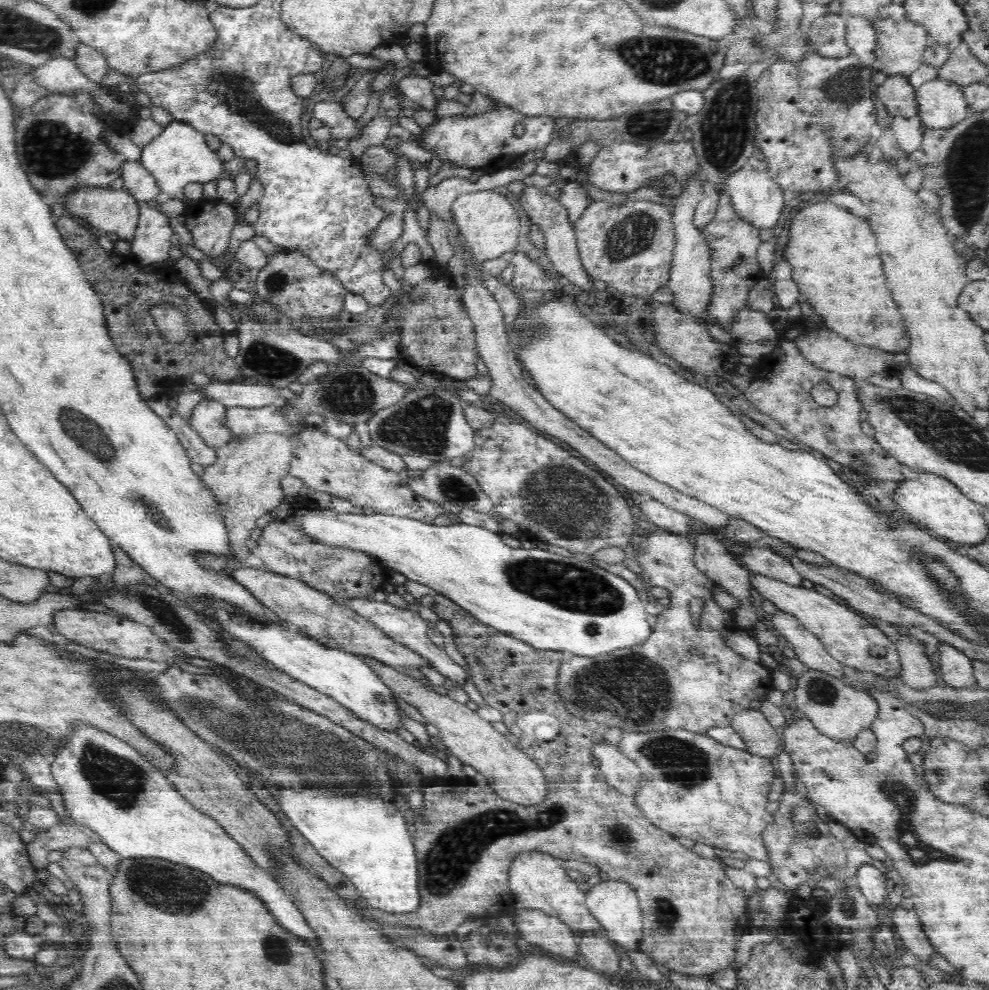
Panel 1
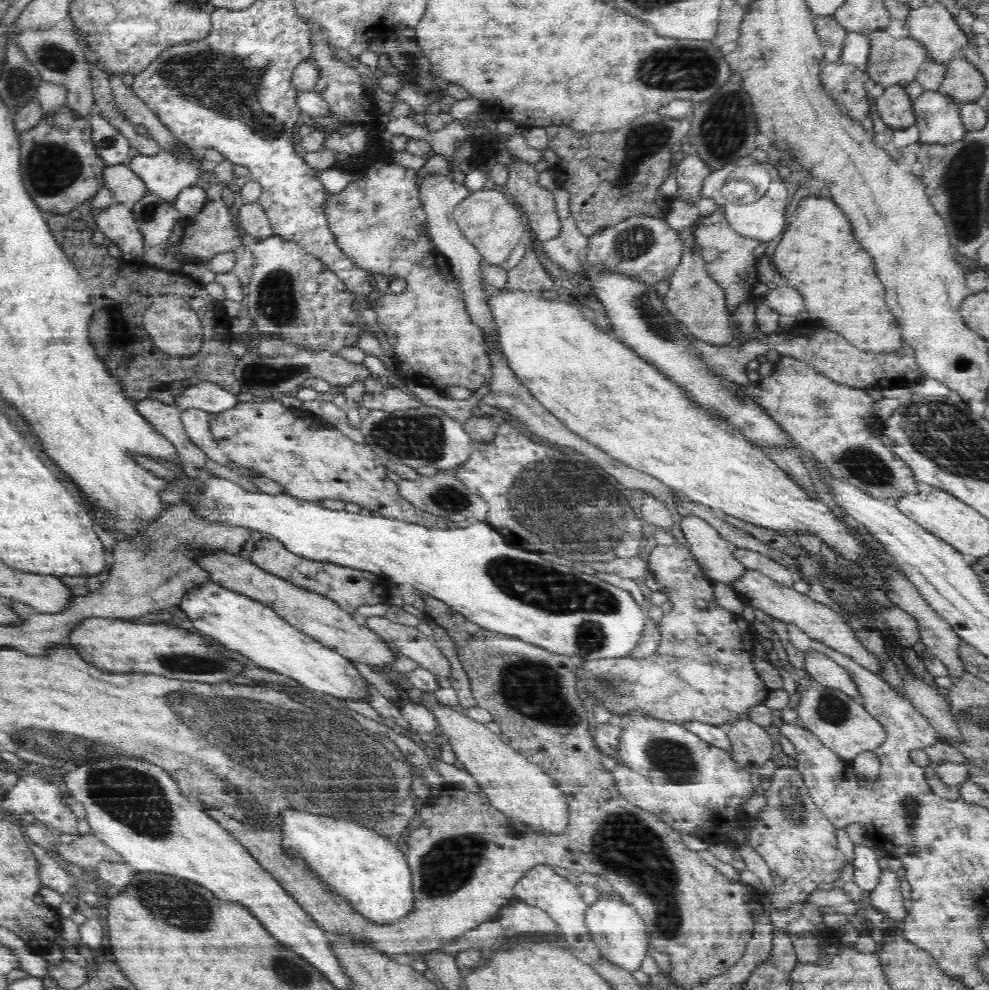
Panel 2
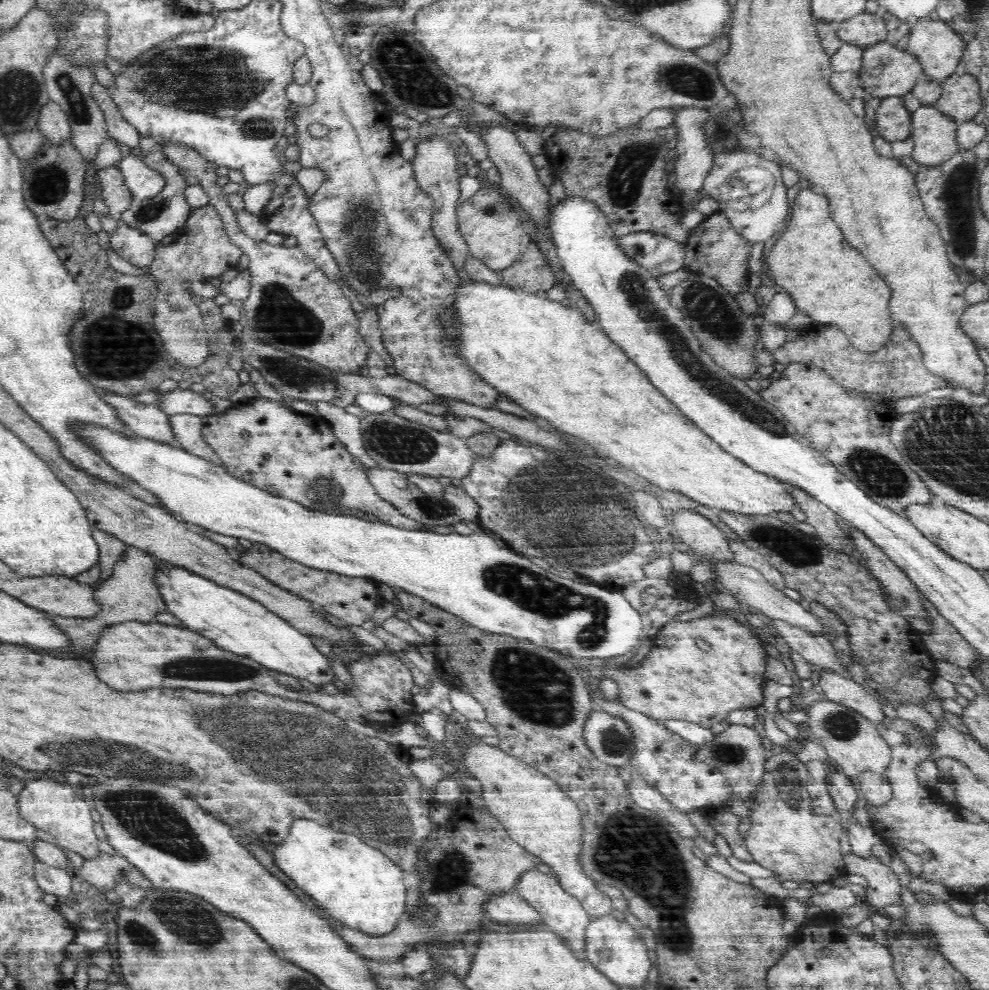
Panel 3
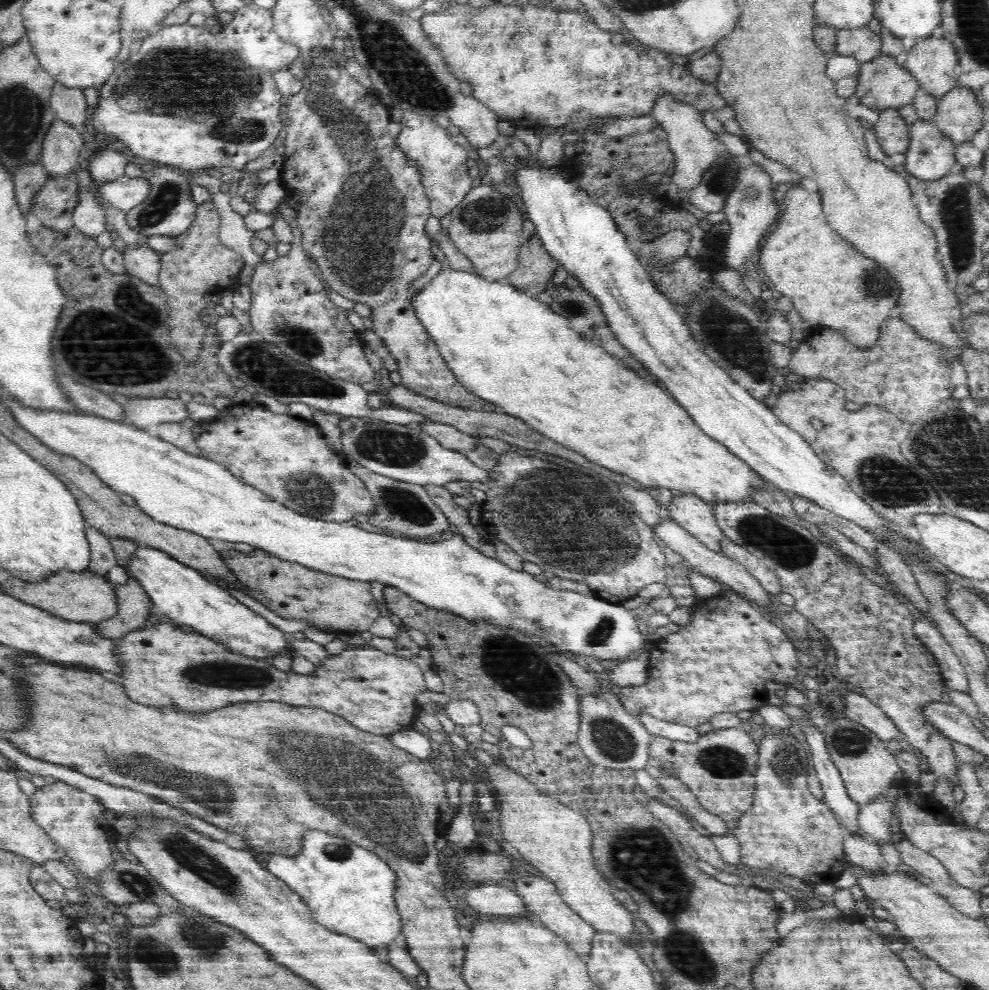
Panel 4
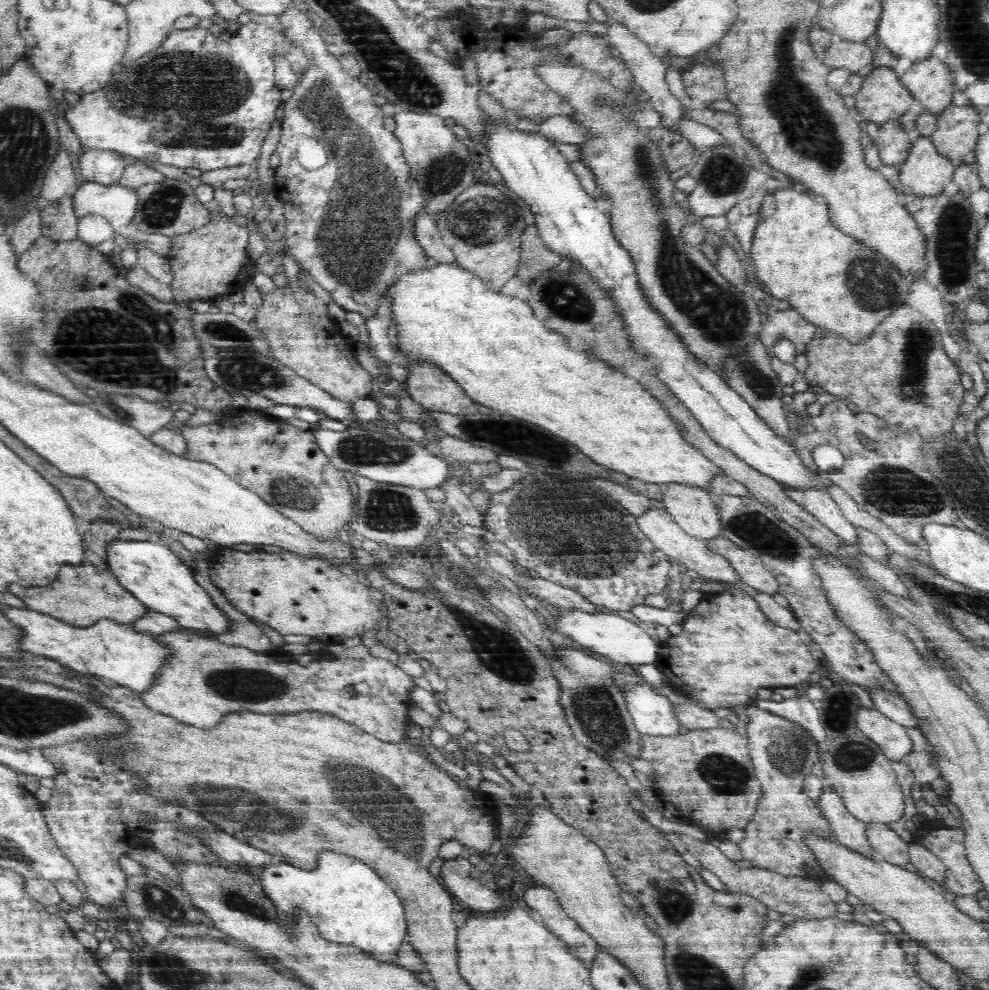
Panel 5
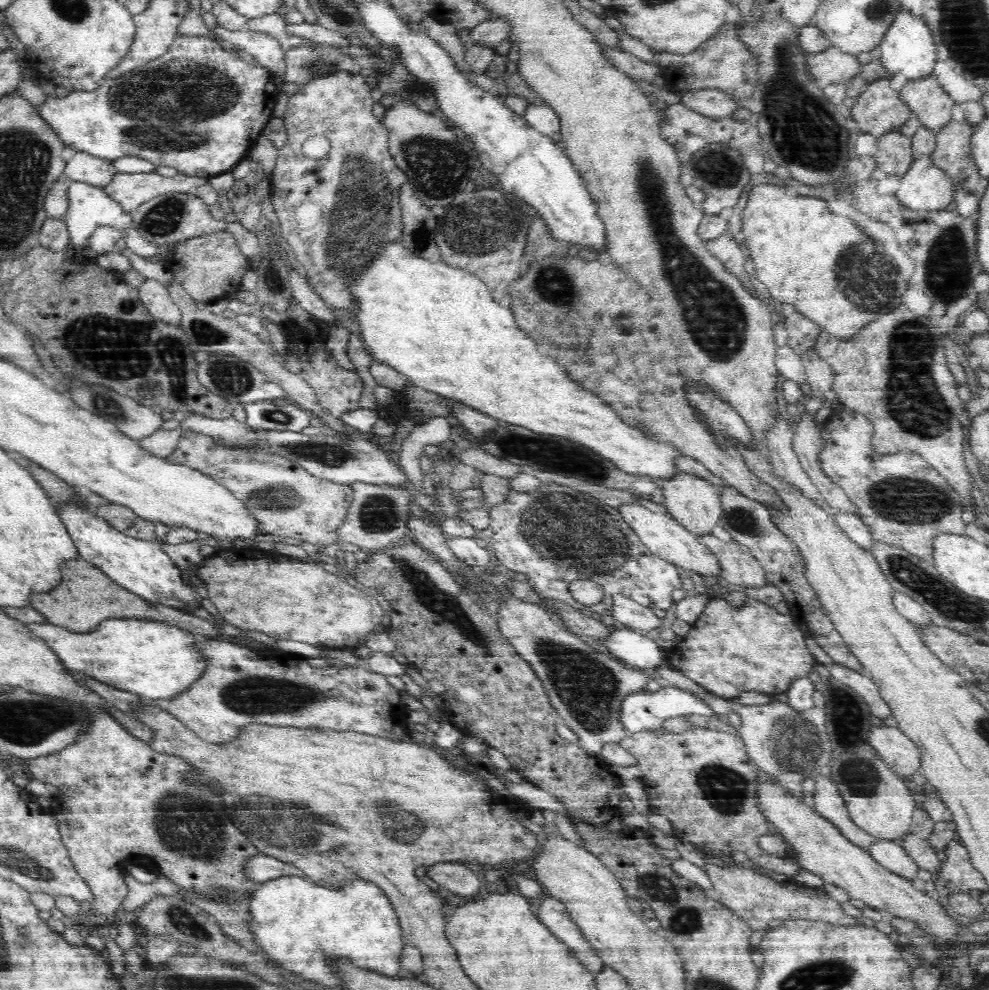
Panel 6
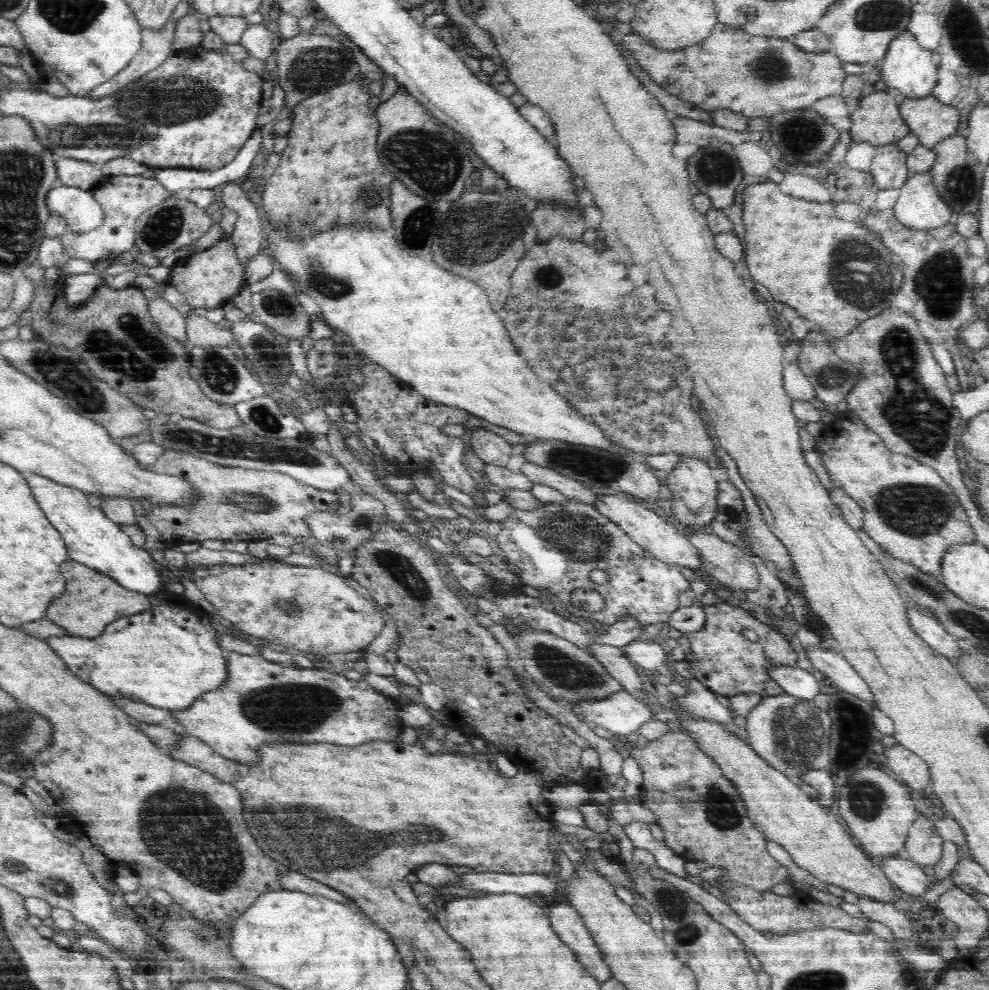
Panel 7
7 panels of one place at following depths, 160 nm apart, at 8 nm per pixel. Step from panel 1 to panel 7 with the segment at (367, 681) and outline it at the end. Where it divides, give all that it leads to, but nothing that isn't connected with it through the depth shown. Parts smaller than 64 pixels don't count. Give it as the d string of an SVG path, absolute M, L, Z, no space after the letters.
M37 474L27 475L26 480L36 502L44 510L44 515L48 520L52 518L51 524L63 535L64 542L67 543L68 560L96 568L102 574L112 577L124 589L136 593L148 595L162 588L160 572L154 568L150 554L142 548L136 548L119 524L109 520L101 508L90 505L84 493Z

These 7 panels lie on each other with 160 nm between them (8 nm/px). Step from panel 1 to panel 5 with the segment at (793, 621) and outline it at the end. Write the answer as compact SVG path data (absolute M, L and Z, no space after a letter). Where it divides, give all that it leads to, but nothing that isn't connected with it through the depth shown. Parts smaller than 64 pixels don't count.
M860 709L858 728L872 742L878 744L884 756L890 760L906 761L906 757L913 751L913 743L906 733L905 726L890 720L876 709Z

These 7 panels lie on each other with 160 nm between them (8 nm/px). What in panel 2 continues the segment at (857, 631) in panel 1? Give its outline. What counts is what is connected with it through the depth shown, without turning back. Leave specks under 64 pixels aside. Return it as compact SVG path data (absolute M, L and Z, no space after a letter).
M747 569L744 576L741 576L736 582L730 584L730 586L744 605L763 610L771 617L780 619L786 623L794 623L811 639L828 646L830 649L836 650L838 653L844 654L846 657L852 658L858 665L863 666L869 671L874 673L879 672L878 658L866 652L866 648L856 640L854 632L850 630L850 626L846 626L844 620L842 620L840 616L836 616L828 606L816 604L816 602L810 600L808 596L800 596L794 588L785 587L779 582L772 580L768 575L752 569Z

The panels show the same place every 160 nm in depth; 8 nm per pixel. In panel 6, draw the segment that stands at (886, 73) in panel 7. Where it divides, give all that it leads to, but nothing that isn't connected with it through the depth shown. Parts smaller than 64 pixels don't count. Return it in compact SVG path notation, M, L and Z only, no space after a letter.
M904 8L897 12L896 19L889 24L879 47L884 68L892 75L902 72L908 81L933 74L939 56L930 26L926 24L924 18L916 18Z

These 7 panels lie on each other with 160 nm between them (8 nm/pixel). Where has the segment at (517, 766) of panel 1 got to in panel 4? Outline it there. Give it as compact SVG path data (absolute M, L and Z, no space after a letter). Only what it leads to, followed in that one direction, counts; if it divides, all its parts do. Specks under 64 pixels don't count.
M500 766L488 768L488 778L492 780L496 794L498 794L498 802L500 802L498 819L502 824L501 830L504 838L525 858L534 873L539 873L555 883L563 901L586 922L591 923L594 931L615 932L618 936L629 938L634 932L632 912L614 898L612 895L613 886L600 876L593 865L592 829L586 817L578 811L572 810L566 804L546 796L543 791L538 792L538 787L527 777L524 780L524 777L526 775L520 774L519 771L512 772L512 770L506 770Z

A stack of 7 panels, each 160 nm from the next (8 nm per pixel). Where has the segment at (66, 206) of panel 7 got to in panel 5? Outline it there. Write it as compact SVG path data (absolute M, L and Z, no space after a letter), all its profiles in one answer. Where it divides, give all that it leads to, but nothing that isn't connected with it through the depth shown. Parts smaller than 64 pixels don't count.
M86 181L80 186L73 189L74 192L74 207L76 218L84 218L88 214L102 215L110 224L111 227L131 242L137 242L139 246L145 246L148 250L153 250L156 254L167 258L173 245L173 239L169 236L164 236L160 232L156 234L148 234L140 231L133 224L133 218L137 211L138 192L132 187L123 186L122 183L113 183L112 185L104 185L97 182Z

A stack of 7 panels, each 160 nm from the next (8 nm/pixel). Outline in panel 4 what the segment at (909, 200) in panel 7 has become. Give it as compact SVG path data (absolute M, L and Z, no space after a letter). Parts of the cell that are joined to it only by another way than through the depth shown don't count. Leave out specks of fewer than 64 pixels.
M917 120L909 126L905 171L920 179L940 180L954 165L956 145L931 120Z

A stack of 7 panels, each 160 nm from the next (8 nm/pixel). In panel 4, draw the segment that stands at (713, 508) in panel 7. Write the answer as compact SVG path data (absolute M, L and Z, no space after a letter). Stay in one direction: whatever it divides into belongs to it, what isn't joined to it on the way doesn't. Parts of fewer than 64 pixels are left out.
M675 493L667 508L672 520L684 531L692 534L710 550L721 552L721 542L726 537L717 526L712 504L701 501L694 494Z

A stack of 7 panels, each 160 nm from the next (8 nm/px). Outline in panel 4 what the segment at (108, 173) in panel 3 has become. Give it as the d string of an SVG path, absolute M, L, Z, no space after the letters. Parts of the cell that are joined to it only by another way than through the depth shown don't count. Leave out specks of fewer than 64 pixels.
M106 148L98 151L88 158L87 170L93 180L100 183L107 183L118 180L124 175L124 169L128 160L113 148Z

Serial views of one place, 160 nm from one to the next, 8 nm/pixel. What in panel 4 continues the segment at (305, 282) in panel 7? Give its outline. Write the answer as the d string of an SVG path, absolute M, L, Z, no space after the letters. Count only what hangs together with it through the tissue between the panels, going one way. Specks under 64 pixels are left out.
M454 269L441 270L425 287L418 292L418 296L412 300L415 313L419 317L419 321L423 323L427 333L435 340L439 347L440 354L447 362L448 368L459 379L460 384L465 386L472 394L487 400L488 402L496 403L502 412L515 416L516 418L524 419L530 426L536 428L537 431L542 432L544 436L562 442L566 448L572 448L576 452L580 452L582 456L586 456L588 460L610 468L610 470L624 470L620 474L626 474L634 480L638 480L644 486L652 486L654 489L666 488L674 493L688 493L694 494L701 501L708 504L723 504L724 502L741 502L741 503L754 503L752 501L752 494L754 490L760 490L765 482L764 478L760 477L754 470L737 458L736 455L729 452L728 449L721 442L709 437L694 421L692 417L688 416L684 408L677 404L668 392L664 394L664 390L660 390L658 386L650 384L648 380L644 380L642 376L638 376L636 372L628 370L620 360L616 360L614 355L611 355L602 347L598 348L596 344L588 342L586 338L578 336L578 331L572 329L563 315L556 314L552 307L546 303L536 300L535 296L530 296L523 291L518 290L512 284L501 284L499 282L492 282L483 276L478 275L476 272L457 271Z

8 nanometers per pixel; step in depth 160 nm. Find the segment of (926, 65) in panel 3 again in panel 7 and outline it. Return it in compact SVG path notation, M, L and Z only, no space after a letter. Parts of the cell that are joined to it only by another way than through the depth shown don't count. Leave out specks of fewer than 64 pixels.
M934 94L904 98L900 113L926 148L934 148L941 139L956 135L960 112L950 104L942 103Z

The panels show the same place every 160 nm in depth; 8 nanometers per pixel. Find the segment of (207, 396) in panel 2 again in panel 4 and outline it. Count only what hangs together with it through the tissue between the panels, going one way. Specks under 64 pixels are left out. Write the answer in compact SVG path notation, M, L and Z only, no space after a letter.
M132 398L124 404L123 422L142 430L152 430L158 424L179 422L188 418L185 404L179 398Z

